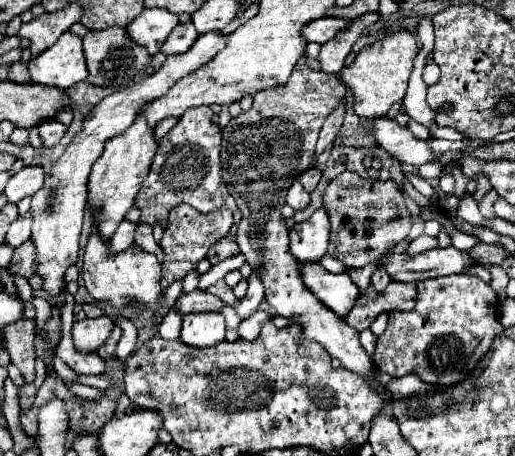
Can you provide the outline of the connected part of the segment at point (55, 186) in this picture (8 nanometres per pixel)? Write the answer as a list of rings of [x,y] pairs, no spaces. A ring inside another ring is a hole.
[[[222,31],[202,33],[202,35],[198,35],[196,43],[184,55],[168,55],[164,65],[156,73],[144,77],[142,81],[134,83],[132,87],[126,87],[122,91],[116,91],[116,93],[104,97],[96,107],[90,109],[88,117],[82,123],[82,131],[74,137],[74,141],[66,147],[66,151],[56,161],[52,171],[46,175],[42,189],[32,195],[32,213],[34,213],[32,241],[34,241],[36,251],[38,251],[36,271],[44,277],[44,289],[52,293],[52,299],[48,303],[54,309],[52,321],[46,323],[48,335],[38,333],[38,337],[36,337],[36,355],[44,357],[46,353],[50,353],[50,357],[54,357],[54,347],[56,347],[58,337],[60,337],[60,313],[56,311],[54,297],[58,295],[60,287],[64,285],[62,277],[64,277],[66,269],[70,265],[76,265],[76,261],[78,261],[78,249],[80,249],[78,239],[80,239],[84,205],[86,205],[86,191],[88,191],[86,183],[88,183],[92,163],[98,159],[98,155],[104,149],[104,141],[126,131],[126,127],[130,127],[130,123],[136,119],[136,115],[142,111],[144,105],[148,105],[152,99],[158,99],[160,95],[164,95],[178,79],[196,71],[204,61],[212,59],[212,55],[216,55],[216,51],[222,51],[228,37],[230,35],[226,35]]]

